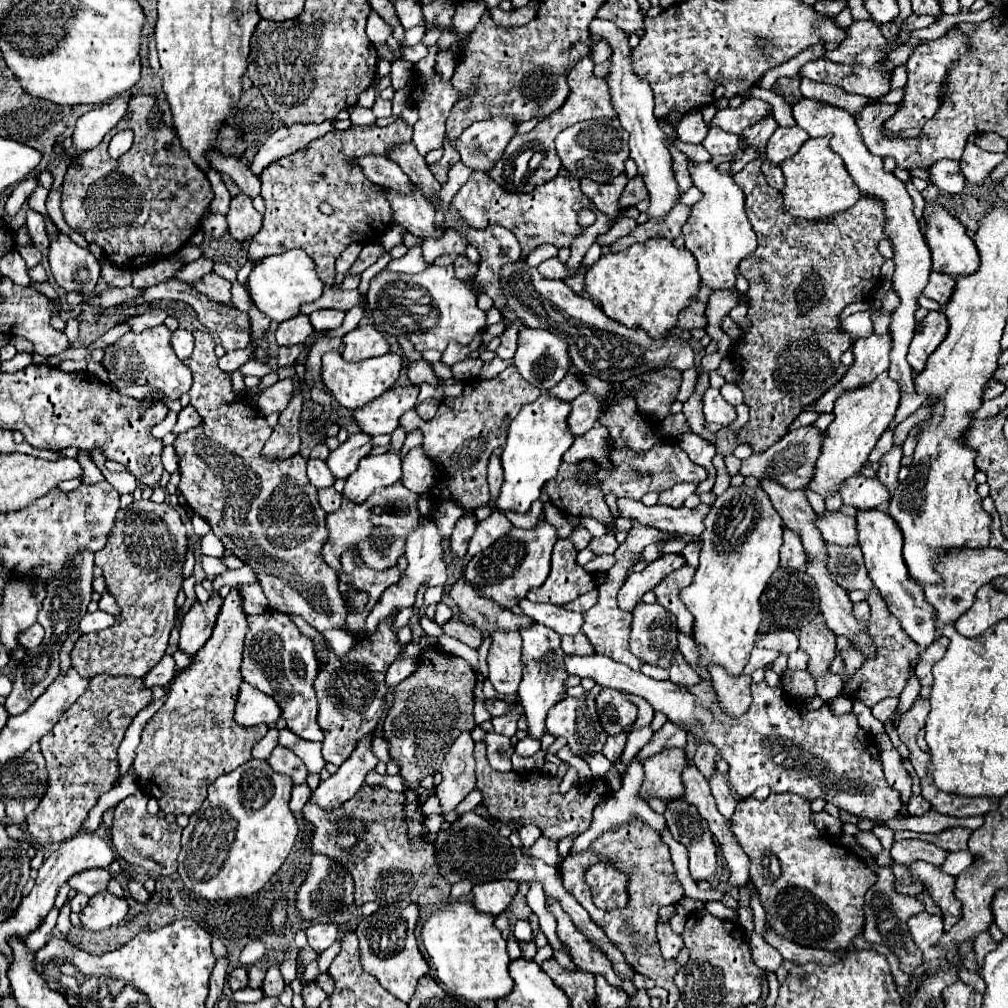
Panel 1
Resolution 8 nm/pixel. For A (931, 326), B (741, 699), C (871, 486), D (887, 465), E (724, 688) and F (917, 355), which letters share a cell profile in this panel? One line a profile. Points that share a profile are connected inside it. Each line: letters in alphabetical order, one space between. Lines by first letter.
A F
B E
C
D

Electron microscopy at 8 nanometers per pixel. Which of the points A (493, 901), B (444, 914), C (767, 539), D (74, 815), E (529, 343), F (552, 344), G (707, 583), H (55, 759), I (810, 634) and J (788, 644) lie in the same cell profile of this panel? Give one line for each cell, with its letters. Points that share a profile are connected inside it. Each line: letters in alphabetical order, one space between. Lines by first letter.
A
B
C G
D H
E F
I
J

